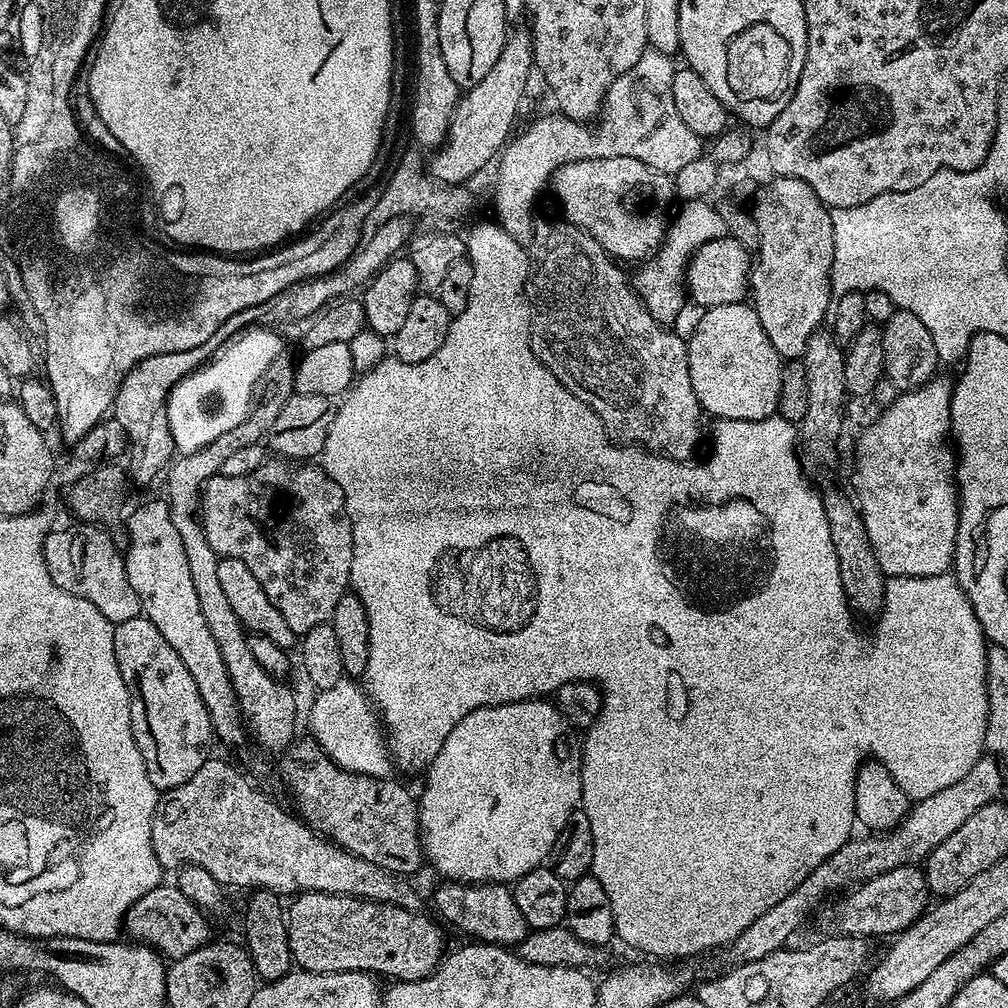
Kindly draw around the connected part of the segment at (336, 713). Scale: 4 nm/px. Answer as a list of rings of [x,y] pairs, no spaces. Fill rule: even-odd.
[[[345,678],[340,680],[330,690],[325,692],[317,691],[315,693],[316,701],[312,704],[312,713],[308,720],[312,723],[311,739],[319,744],[324,753],[339,767],[347,772],[357,772],[360,776],[374,776],[377,778],[388,778],[393,775],[394,761],[389,753],[386,743],[386,732],[382,727],[382,721],[378,715],[377,709],[371,700],[368,699],[368,693],[355,679]]]

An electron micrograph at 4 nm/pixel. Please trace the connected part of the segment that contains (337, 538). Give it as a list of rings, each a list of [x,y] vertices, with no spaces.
[[[265,462],[258,470],[238,478],[217,474],[205,480],[200,494],[200,525],[204,527],[206,542],[214,546],[217,556],[243,562],[254,578],[262,582],[266,598],[286,618],[286,626],[302,637],[314,630],[314,626],[329,623],[334,606],[349,591],[352,523],[338,482],[331,480],[323,467],[312,462],[299,466],[292,462],[276,463],[280,464]]]

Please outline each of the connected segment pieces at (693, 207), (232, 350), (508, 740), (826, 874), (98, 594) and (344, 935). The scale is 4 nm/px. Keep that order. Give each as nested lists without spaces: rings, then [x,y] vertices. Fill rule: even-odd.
[[[707,199],[690,200],[681,203],[680,213],[671,217],[668,231],[664,233],[659,248],[654,253],[654,258],[643,265],[644,268],[634,276],[634,287],[637,296],[643,300],[644,305],[652,317],[665,326],[671,325],[671,320],[680,316],[680,311],[686,304],[686,269],[692,255],[706,242],[714,242],[714,238],[728,235],[726,222],[722,222],[722,214],[714,203],[708,204]]]
[[[254,326],[237,335],[215,353],[208,363],[196,368],[172,387],[165,411],[176,452],[180,456],[189,456],[204,449],[251,415],[256,400],[253,394],[258,382],[284,350],[281,336],[264,327]],[[216,399],[222,410],[199,410],[206,402]]]
[[[548,698],[519,700],[513,704],[479,708],[470,714],[466,714],[466,718],[462,718],[462,722],[458,722],[458,726],[454,726],[454,730],[450,730],[446,742],[442,742],[442,750],[438,750],[438,754],[426,769],[428,777],[424,780],[424,789],[418,792],[420,845],[424,848],[427,863],[429,865],[432,863],[444,875],[444,878],[452,882],[502,884],[505,886],[520,880],[530,870],[541,867],[549,859],[550,853],[553,851],[559,835],[562,834],[563,828],[566,827],[571,818],[572,812],[580,808],[580,754],[582,748],[577,737],[575,740],[572,735],[574,735],[572,725],[556,709],[555,703]]]
[[[985,754],[961,781],[954,782],[929,798],[917,801],[893,830],[884,835],[872,834],[864,836],[868,838],[849,839],[830,858],[816,866],[786,898],[756,918],[732,942],[730,951],[736,955],[735,959],[741,964],[758,962],[758,958],[766,958],[769,954],[779,951],[791,941],[790,936],[801,926],[806,914],[826,893],[853,887],[858,883],[864,883],[865,880],[872,880],[886,870],[927,859],[929,853],[954,834],[966,819],[977,813],[982,806],[995,803],[1001,797],[999,794],[1004,784],[1003,775],[1005,773],[1000,762],[995,757]]]
[[[76,527],[80,528],[49,531],[44,539],[46,570],[50,570],[50,578],[54,578],[54,582],[62,586],[62,590],[78,598],[86,598],[90,606],[98,606],[98,610],[102,610],[102,614],[106,614],[106,618],[114,626],[130,622],[130,618],[141,615],[140,599],[138,594],[134,594],[134,586],[130,586],[121,549],[120,552],[116,549],[115,542],[104,533],[103,527]]]
[[[302,892],[291,904],[286,912],[290,954],[293,965],[305,972],[371,972],[380,978],[393,976],[391,979],[396,982],[421,980],[430,975],[446,955],[445,929],[435,919],[424,916],[423,911],[411,912],[393,904],[361,900],[358,896],[335,896],[329,892]]]

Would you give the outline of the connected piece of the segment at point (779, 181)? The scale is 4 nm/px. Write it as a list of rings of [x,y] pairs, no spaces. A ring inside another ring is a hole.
[[[776,176],[755,197],[754,215],[758,222],[760,247],[754,256],[754,267],[750,272],[750,300],[766,335],[773,343],[774,349],[781,358],[800,358],[806,350],[806,342],[815,332],[821,331],[823,322],[830,312],[833,303],[832,263],[834,262],[834,226],[832,212],[798,178]]]

